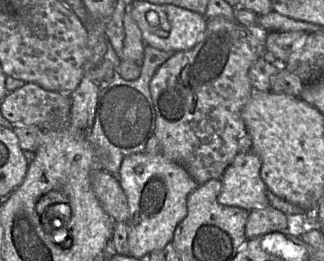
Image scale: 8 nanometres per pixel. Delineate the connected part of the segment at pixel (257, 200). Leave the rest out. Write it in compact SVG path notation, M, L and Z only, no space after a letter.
M252 151L238 153L221 178L222 190L218 202L249 213L269 206L268 188L260 176L261 166L260 158Z

